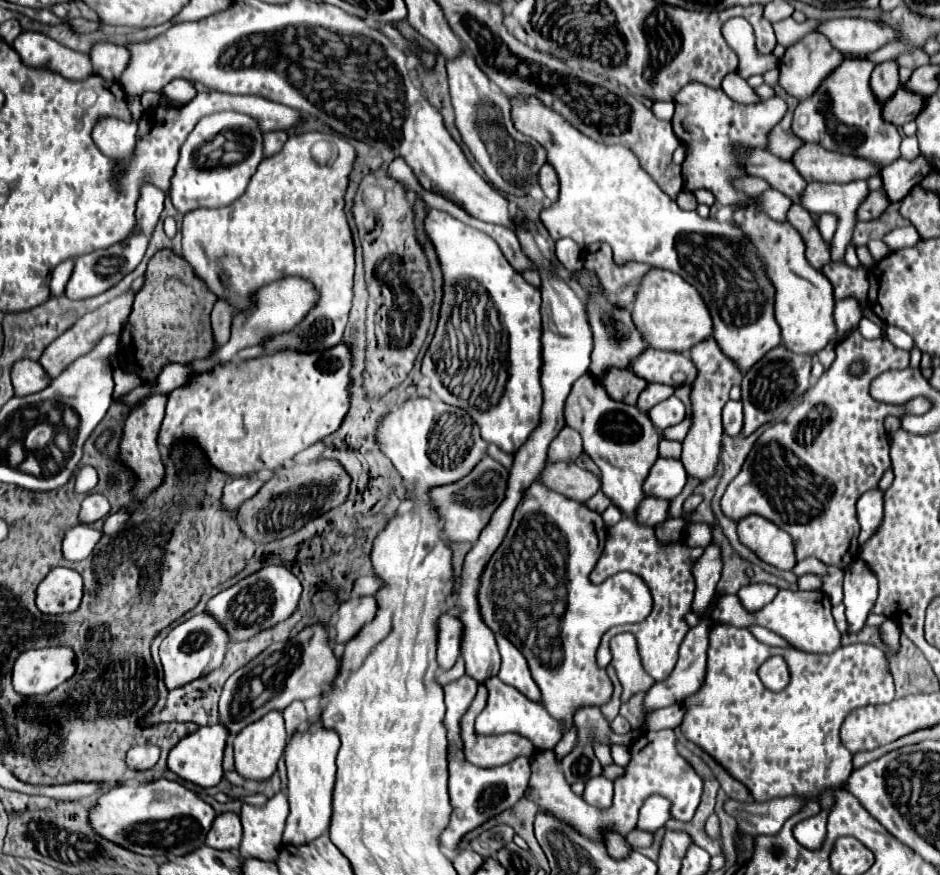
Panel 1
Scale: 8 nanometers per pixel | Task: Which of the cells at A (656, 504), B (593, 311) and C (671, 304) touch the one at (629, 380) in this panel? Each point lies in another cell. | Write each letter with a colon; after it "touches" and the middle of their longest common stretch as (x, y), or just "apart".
A: apart
B: touches (614, 367)
C: apart

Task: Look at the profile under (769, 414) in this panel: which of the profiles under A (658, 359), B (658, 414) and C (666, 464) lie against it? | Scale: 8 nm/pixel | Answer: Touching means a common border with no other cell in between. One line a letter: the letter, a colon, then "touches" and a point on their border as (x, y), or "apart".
A: apart
B: apart
C: apart

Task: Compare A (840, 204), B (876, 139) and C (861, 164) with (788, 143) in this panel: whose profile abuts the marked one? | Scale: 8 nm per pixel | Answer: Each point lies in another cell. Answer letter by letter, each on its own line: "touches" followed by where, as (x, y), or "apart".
A: apart
B: touches (793, 131)
C: touches (796, 150)

